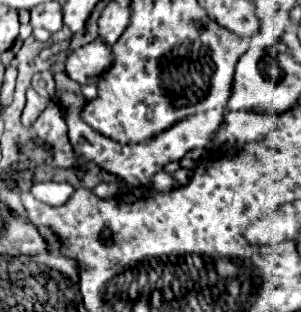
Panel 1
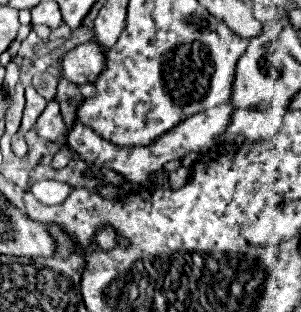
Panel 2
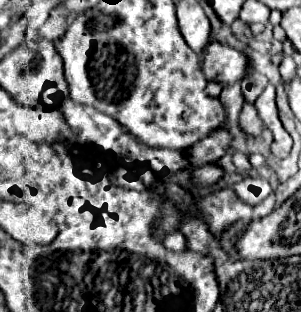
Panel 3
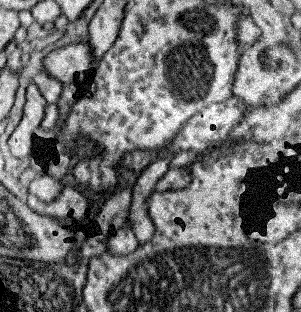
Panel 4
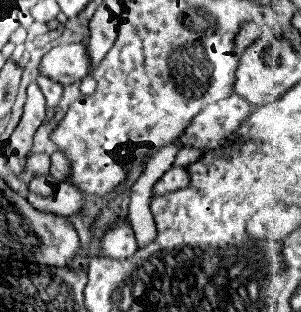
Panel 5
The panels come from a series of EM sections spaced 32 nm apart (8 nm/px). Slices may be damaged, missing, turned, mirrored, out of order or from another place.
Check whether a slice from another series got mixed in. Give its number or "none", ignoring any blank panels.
none

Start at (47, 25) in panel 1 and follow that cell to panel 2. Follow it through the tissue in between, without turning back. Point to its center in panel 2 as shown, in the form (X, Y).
(48, 14)

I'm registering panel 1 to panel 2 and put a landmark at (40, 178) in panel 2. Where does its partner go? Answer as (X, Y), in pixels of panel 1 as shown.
(40, 178)

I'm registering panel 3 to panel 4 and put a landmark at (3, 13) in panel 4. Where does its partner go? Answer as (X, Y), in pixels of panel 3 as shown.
(297, 13)

